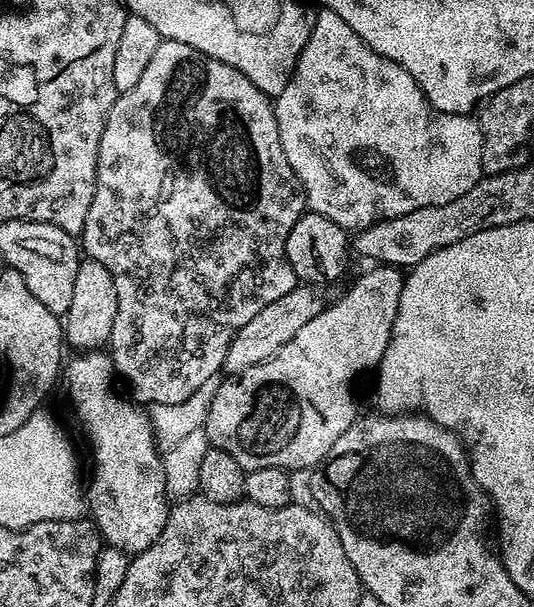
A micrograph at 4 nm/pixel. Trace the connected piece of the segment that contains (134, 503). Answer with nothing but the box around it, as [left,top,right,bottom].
[61,349,169,557]

